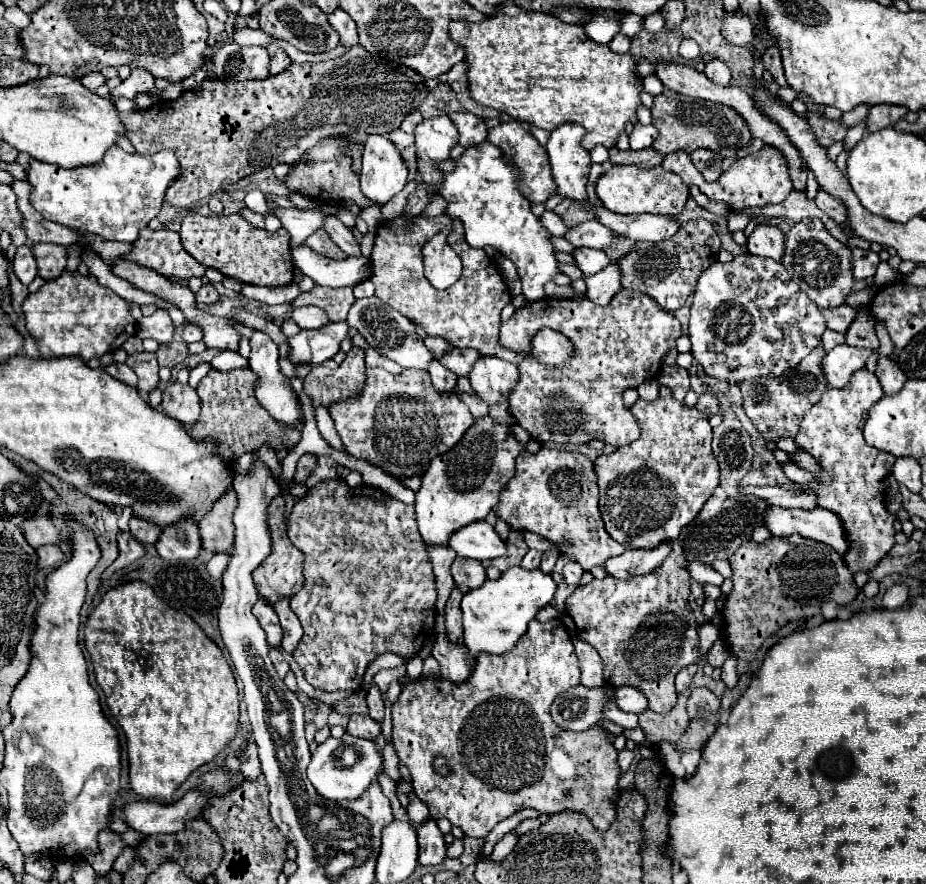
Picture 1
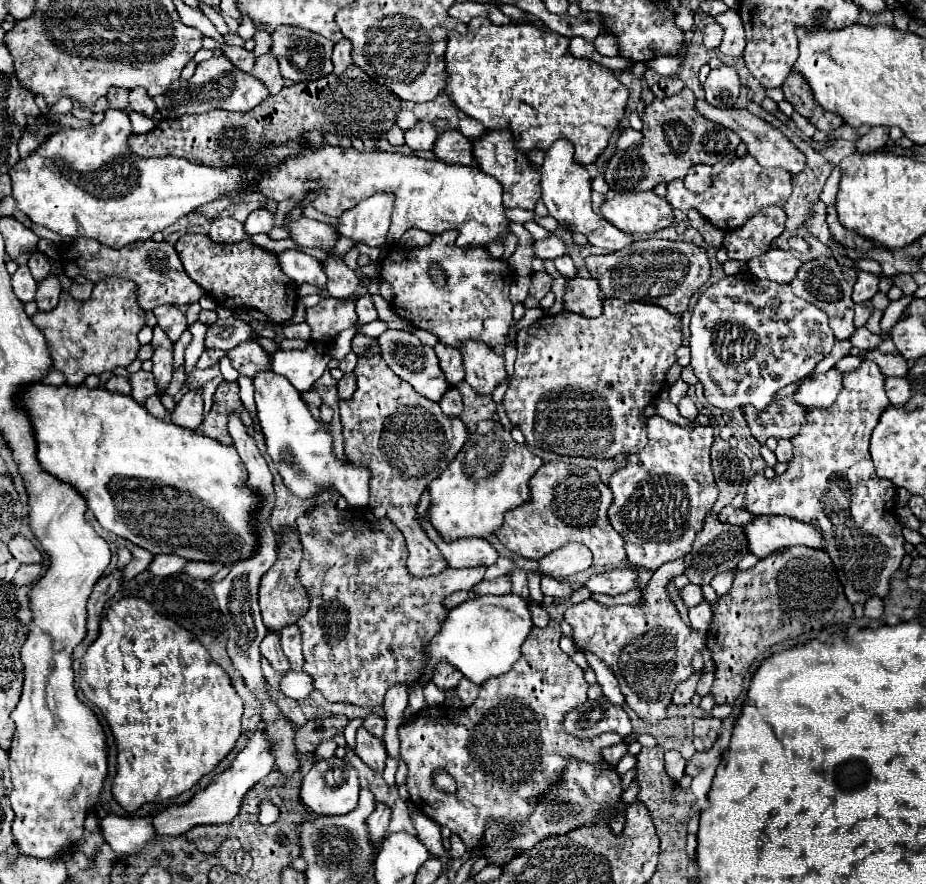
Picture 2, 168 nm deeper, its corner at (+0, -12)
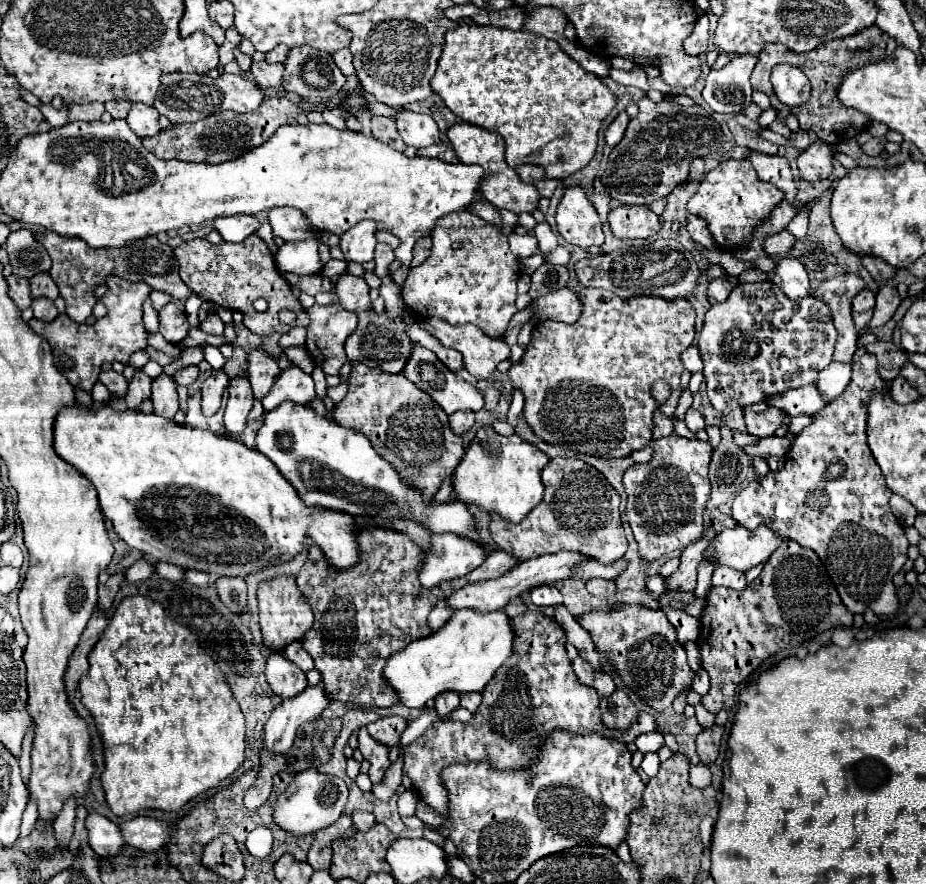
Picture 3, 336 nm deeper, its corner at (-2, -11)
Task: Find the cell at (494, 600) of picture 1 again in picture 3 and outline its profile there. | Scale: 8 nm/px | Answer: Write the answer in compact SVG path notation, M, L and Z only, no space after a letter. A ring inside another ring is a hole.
M503 610L477 616L477 612L457 612L435 634L415 640L401 652L389 656L385 666L385 682L399 696L407 708L423 708L427 700L441 692L483 692L485 684L493 678L495 670L511 656L513 630L509 616Z

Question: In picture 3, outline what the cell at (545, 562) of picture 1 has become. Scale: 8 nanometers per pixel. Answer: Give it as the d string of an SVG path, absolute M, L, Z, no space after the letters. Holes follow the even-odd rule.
M557 606L557 608L555 608L555 618L557 618L557 622L563 626L563 630L565 630L565 634L567 634L567 640L579 650L579 656L585 658L585 660L589 660L589 664L593 664L593 666L599 670L599 668L601 668L601 664L599 664L599 654L597 654L597 650L595 650L595 644L593 644L591 636L575 622L575 618L567 612L565 606Z

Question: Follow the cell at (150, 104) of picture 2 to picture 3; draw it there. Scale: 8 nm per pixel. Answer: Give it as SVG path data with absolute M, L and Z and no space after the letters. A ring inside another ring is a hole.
M141 103L132 105L127 116L127 124L139 138L151 138L161 130L159 114L155 112L155 108Z

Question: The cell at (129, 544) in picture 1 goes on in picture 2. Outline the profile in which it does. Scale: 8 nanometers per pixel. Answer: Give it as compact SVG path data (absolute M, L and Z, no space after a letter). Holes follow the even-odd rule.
M121 569L107 575L105 579L99 579L91 597L89 597L89 605L87 605L87 611L89 611L89 621L87 621L87 637L89 641L93 641L99 633L99 621L101 621L101 615L103 615L103 607L105 603L117 593L117 589L121 587L121 581L123 581L123 573Z

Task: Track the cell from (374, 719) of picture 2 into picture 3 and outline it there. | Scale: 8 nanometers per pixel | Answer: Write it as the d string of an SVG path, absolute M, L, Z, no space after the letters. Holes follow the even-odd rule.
M387 716L387 718L379 718L377 722L369 724L367 730L369 730L369 734L377 742L381 742L385 746L397 746L405 726L407 726L407 722L403 718L399 718L399 716Z

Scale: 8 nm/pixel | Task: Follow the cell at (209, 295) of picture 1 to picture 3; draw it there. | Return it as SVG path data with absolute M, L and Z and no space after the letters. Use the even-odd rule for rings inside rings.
M211 314L211 316L207 316L207 320L199 328L207 334L223 334L223 326L225 324L221 322L221 318L217 314Z

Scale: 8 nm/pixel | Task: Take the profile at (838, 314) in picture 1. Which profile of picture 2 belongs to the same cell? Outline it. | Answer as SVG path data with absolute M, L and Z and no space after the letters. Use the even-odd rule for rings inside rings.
M859 327L859 329L855 329L855 333L849 337L849 341L851 341L851 345L857 347L859 351L867 351L867 349L873 349L875 345L879 345L881 335L871 333L867 327Z

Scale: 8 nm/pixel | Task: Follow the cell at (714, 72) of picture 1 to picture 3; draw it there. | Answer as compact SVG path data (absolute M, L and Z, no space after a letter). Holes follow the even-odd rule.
M741 54L733 56L731 62L721 70L711 70L705 88L703 100L713 112L719 114L737 114L751 104L751 72L757 64L757 56Z

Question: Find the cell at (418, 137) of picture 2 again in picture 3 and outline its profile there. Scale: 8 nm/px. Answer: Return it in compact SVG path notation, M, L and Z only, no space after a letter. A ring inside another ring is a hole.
M399 110L395 124L397 124L399 136L403 138L403 142L407 146L423 148L423 146L433 146L433 144L441 142L439 128L429 114Z

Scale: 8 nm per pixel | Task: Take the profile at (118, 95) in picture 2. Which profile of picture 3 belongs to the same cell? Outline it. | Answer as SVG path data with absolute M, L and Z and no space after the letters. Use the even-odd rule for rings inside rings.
M111 100L105 104L107 112L113 116L113 118L127 118L127 112L131 108L131 102L127 100Z

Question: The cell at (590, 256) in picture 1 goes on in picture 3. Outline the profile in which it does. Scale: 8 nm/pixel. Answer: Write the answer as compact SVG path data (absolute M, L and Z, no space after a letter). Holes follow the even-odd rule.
M557 246L555 250L547 252L545 260L547 260L549 264L563 264L563 266L565 266L565 264L569 262L569 252L567 252L563 246Z

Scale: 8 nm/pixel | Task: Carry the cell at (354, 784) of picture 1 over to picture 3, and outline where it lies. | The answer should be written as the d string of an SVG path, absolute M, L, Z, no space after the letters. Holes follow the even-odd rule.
M309 768L309 770L297 772L295 780L289 784L289 788L281 794L281 798L275 800L273 820L281 830L285 830L297 838L311 836L317 830L331 826L345 810L345 802L347 802L347 786L341 778L327 776L315 768Z

